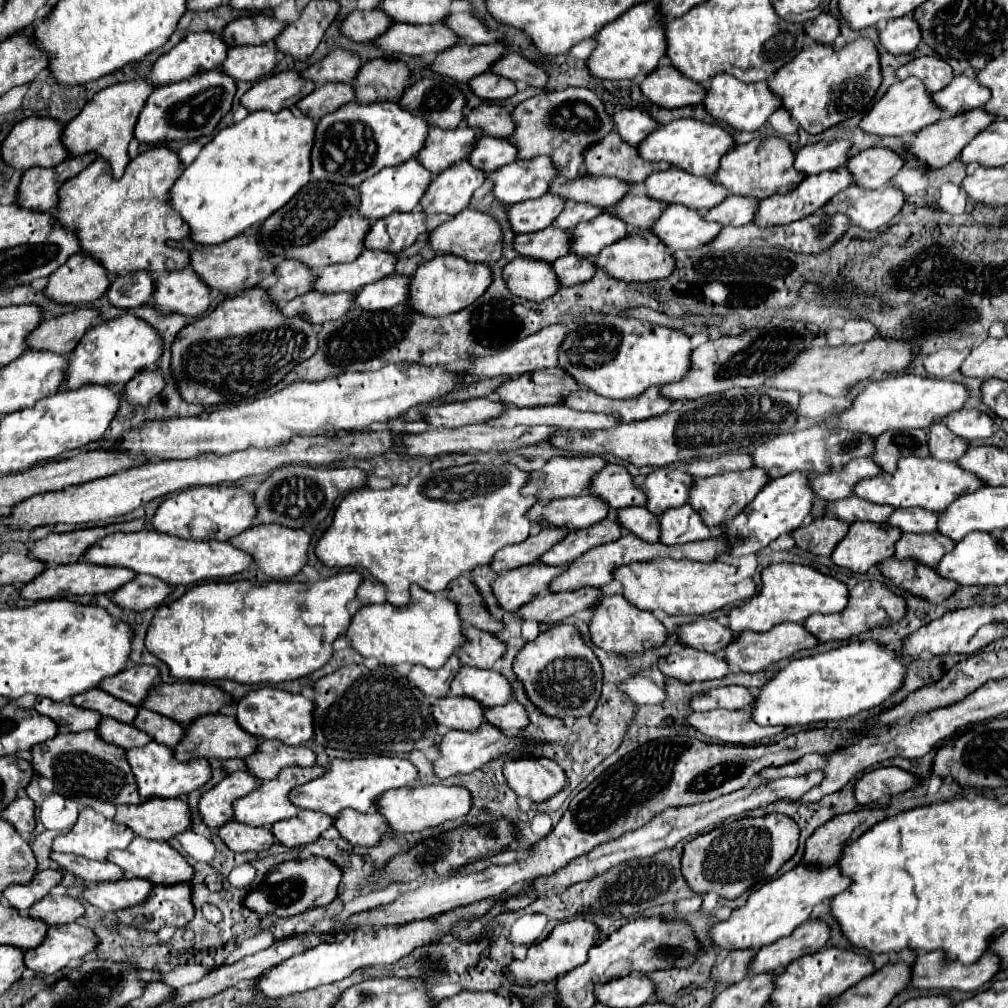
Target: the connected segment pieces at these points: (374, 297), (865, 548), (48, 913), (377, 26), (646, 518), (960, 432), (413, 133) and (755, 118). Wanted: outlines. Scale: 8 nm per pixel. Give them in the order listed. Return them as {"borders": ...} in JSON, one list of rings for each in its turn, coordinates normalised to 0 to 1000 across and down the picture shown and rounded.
{"borders":[[[[399,273],[381,275],[357,287],[351,293],[349,305],[361,307],[361,309],[379,309],[379,307],[397,303],[405,295],[405,281],[407,281],[407,275],[399,275]]],[[[849,517],[843,521],[841,531],[827,545],[825,557],[847,568],[859,568],[863,563],[887,551],[887,541],[893,531],[895,527],[891,527],[891,523]]],[[[46,888],[30,900],[30,910],[48,918],[73,916],[83,908],[83,898],[67,888]]],[[[349,11],[343,19],[339,19],[337,23],[337,35],[345,37],[351,43],[365,43],[371,41],[373,37],[377,37],[385,27],[389,25],[389,21],[379,13],[379,11]]],[[[619,503],[613,507],[613,517],[635,535],[653,539],[653,513],[645,511],[641,503]]],[[[954,406],[938,414],[938,422],[942,424],[944,430],[958,438],[970,438],[970,436],[980,436],[986,432],[986,416],[974,408],[964,408],[964,406]]],[[[349,100],[315,120],[310,146],[310,176],[313,180],[355,186],[377,168],[409,158],[419,148],[423,132],[423,120],[411,116],[391,100],[367,104]]],[[[710,74],[702,86],[700,86],[700,96],[698,96],[698,106],[700,110],[708,116],[708,120],[718,122],[720,126],[728,130],[754,130],[762,116],[774,106],[772,96],[762,88],[758,80],[754,82],[736,82],[724,74]]]]}

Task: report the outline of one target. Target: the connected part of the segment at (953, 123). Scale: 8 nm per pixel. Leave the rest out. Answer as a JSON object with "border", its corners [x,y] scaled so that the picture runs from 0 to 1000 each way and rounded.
{"border":[[[964,108],[960,112],[954,114],[946,114],[946,116],[935,116],[931,122],[925,122],[923,126],[917,126],[913,132],[909,132],[905,142],[897,144],[897,150],[913,160],[917,160],[923,168],[935,168],[937,164],[940,164],[942,160],[946,160],[954,146],[958,142],[962,142],[962,138],[966,138],[966,134],[970,134],[970,130],[978,128],[982,120],[986,120],[988,116],[980,114],[976,108]]]}

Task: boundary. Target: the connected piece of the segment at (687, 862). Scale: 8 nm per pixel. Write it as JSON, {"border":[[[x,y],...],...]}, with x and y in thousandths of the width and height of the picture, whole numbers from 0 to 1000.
{"border":[[[780,809],[736,811],[710,818],[704,826],[685,832],[677,846],[677,870],[690,886],[710,886],[730,892],[750,878],[762,874],[792,842],[792,818]]]}

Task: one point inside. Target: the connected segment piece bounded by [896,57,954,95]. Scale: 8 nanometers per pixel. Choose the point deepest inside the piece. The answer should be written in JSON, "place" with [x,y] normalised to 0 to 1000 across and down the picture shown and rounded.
{"place":[928,72]}

